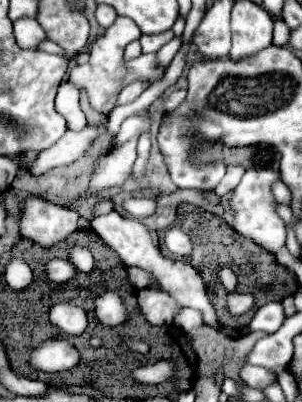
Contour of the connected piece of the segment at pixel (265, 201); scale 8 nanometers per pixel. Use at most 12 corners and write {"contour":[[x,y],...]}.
{"contour":[[248,169],[230,195],[230,227],[276,255],[272,169]]}

